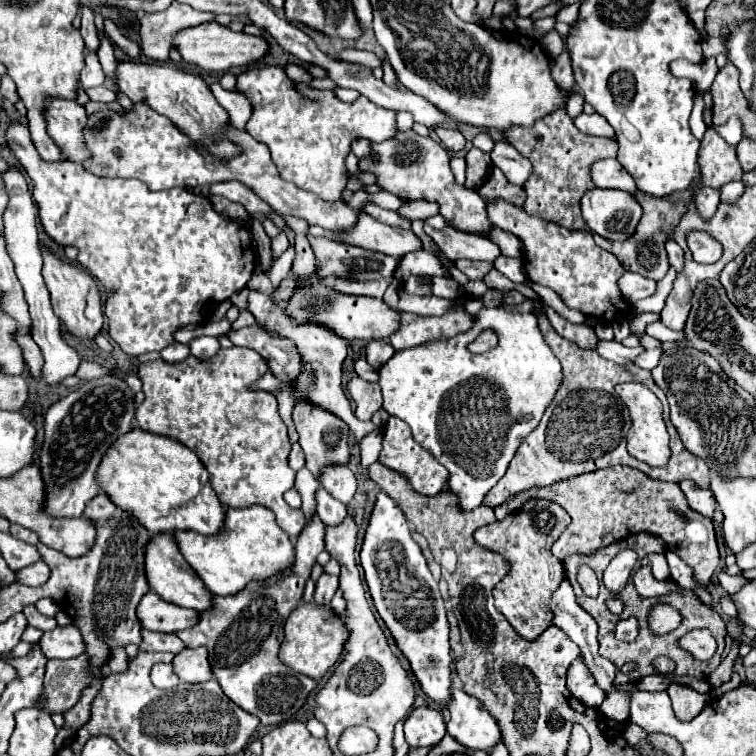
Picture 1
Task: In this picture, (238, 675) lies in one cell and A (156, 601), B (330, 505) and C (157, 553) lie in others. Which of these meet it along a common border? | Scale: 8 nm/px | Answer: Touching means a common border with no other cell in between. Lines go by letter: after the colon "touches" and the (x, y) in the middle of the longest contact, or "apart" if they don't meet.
A: touches (192, 626)
B: touches (320, 518)
C: touches (209, 608)

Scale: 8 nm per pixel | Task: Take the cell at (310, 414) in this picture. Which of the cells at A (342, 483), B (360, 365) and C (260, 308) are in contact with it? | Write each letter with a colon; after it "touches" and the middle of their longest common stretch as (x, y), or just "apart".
A: touches (330, 464)
B: apart
C: touches (321, 408)

